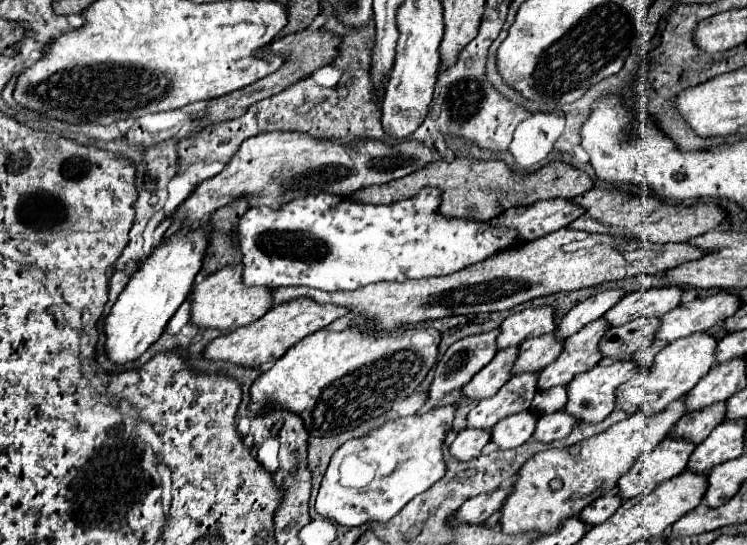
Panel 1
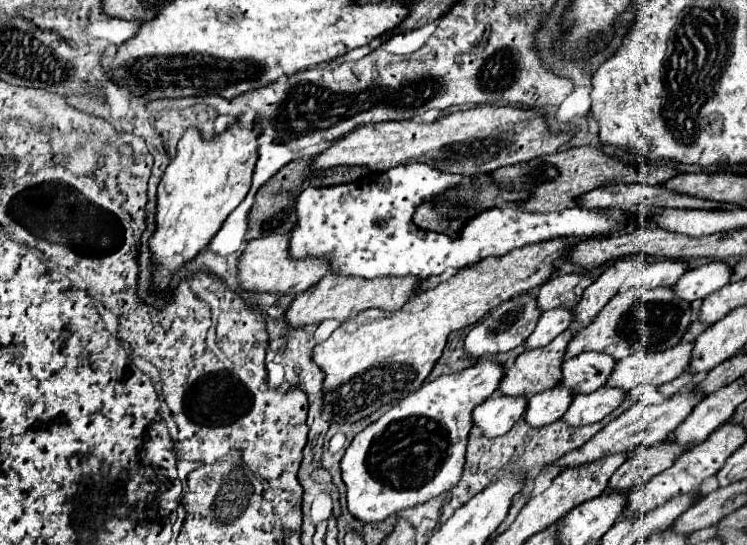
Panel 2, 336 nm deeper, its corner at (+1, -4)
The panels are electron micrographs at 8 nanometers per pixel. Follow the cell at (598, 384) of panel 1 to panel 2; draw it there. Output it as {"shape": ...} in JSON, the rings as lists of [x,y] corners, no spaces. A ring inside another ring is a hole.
{"shape":[[[680,342],[674,348],[664,352],[636,352],[628,358],[616,362],[612,376],[608,378],[608,386],[622,388],[630,392],[638,384],[654,384],[662,386],[674,378],[678,378],[690,364],[694,342]]]}

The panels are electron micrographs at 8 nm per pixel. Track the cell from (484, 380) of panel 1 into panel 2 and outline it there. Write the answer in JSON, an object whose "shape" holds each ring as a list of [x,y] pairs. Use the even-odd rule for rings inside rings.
{"shape":[[[554,308],[554,310],[542,312],[536,330],[526,340],[526,350],[546,346],[546,342],[552,342],[558,334],[562,334],[572,320],[574,320],[574,310]]]}

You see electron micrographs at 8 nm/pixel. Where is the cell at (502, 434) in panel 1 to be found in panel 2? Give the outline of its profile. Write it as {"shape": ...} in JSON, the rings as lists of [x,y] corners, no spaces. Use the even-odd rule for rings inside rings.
{"shape":[[[558,384],[550,390],[534,394],[528,402],[526,422],[530,426],[546,426],[554,420],[560,420],[568,410],[572,398],[574,398],[574,392],[564,384]]]}

